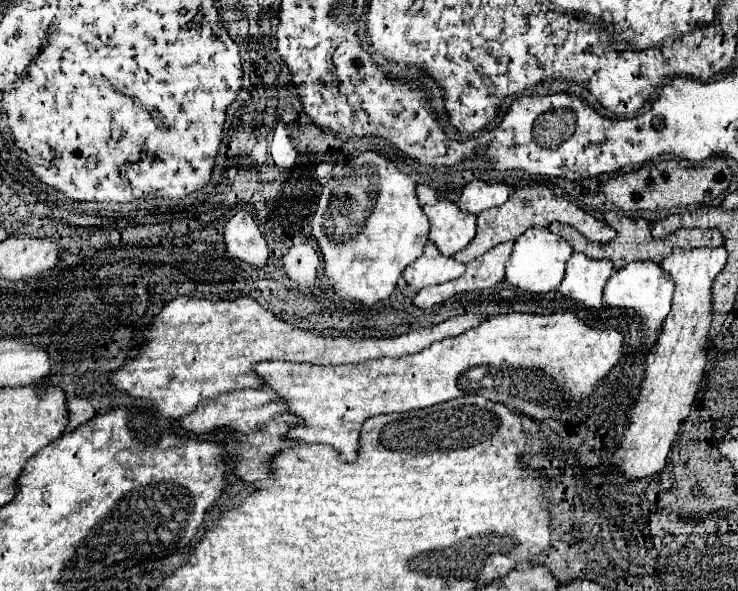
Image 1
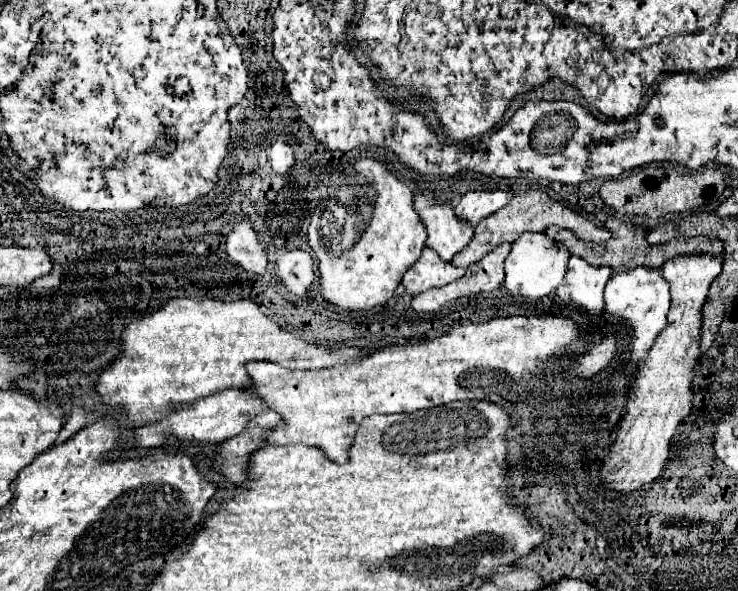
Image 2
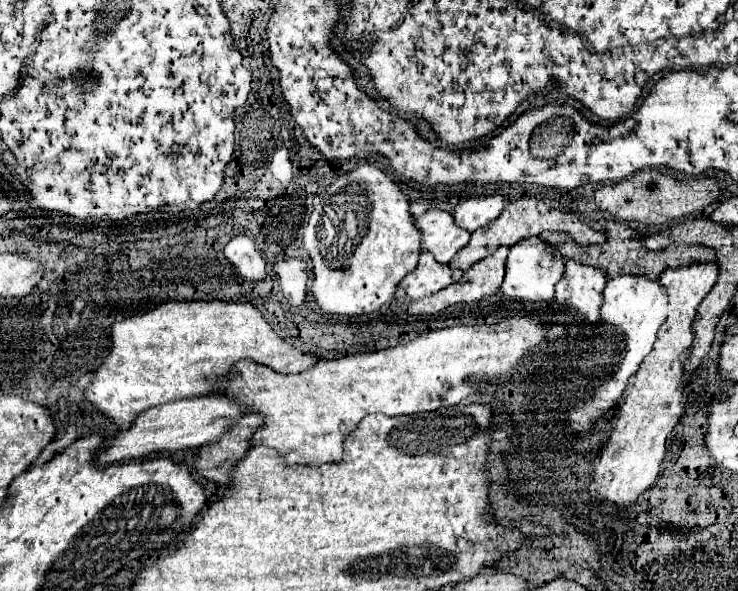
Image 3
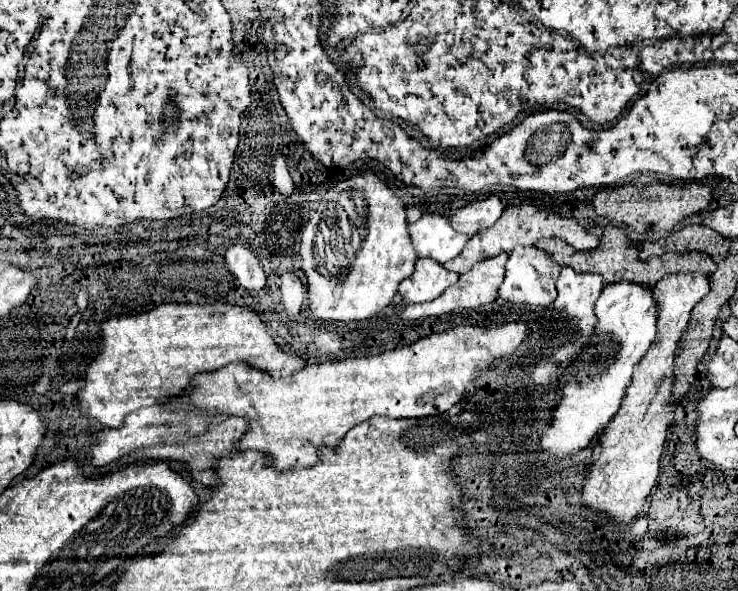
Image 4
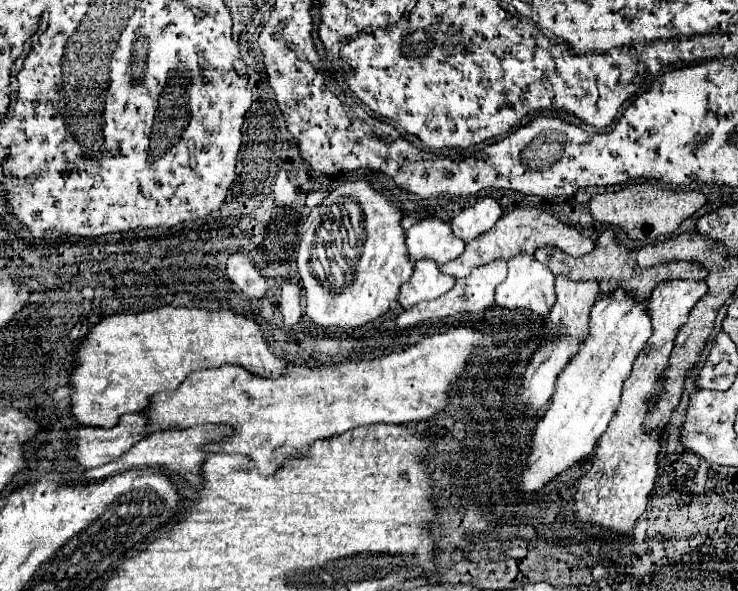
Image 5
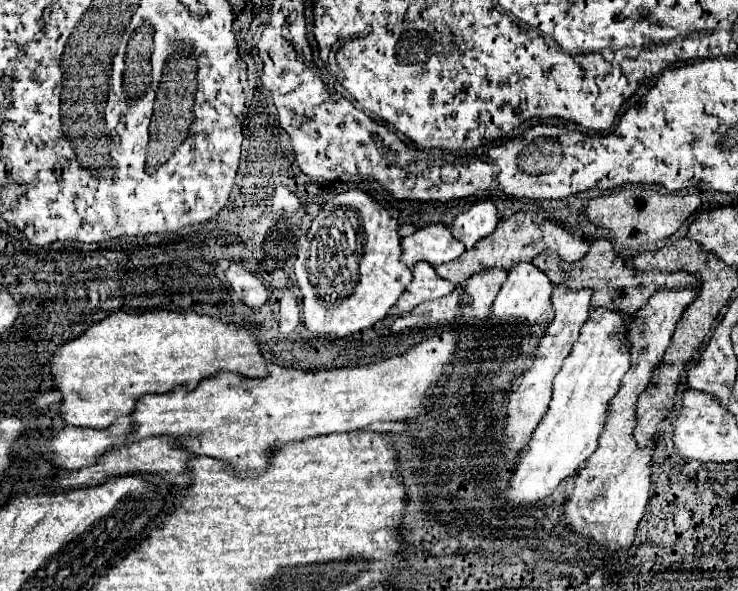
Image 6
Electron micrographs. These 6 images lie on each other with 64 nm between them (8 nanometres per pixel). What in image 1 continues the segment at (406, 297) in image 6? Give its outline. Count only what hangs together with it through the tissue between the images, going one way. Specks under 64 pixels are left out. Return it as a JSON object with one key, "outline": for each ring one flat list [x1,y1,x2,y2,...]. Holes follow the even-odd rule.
{"outline":[[428,242,424,254,404,270,406,284,420,290,430,284,442,284,446,280,454,280,462,276,466,270,464,264,458,264,452,256,444,256,438,252,436,244]]}

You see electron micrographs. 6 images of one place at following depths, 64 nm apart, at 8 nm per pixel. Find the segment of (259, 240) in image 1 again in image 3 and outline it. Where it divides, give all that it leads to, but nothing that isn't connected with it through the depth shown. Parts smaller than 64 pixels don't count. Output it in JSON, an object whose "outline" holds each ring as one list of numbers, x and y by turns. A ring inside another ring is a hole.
{"outline":[[238,234,228,242,228,262,246,280,262,280,266,276,266,260,250,234]]}

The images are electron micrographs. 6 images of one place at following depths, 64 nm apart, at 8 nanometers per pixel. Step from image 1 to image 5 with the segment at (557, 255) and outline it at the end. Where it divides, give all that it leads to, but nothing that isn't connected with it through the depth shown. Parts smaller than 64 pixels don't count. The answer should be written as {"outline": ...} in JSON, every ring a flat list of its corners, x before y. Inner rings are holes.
{"outline":[[516,254,512,260,508,260,508,278,496,288,496,306,500,308,528,308,534,314,546,318,550,314,550,308,556,302,556,290,554,290,554,274,544,268,536,260,536,256,528,254]]}

